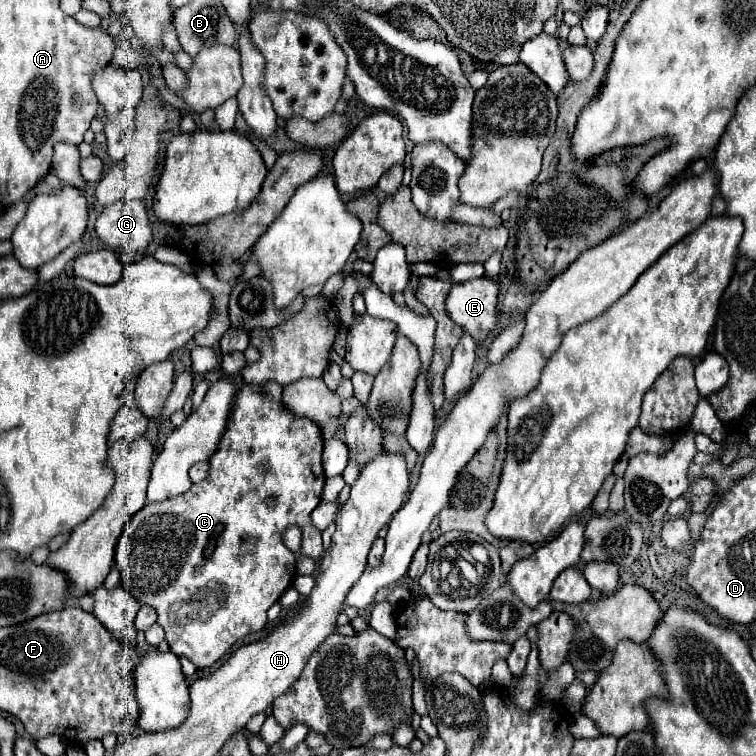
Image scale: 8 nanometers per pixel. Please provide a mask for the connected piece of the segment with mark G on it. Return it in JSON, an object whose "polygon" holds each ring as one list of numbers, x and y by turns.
{"polygon":[[119,200,107,206,95,222,95,232,99,240,113,250,127,248,141,252,153,242,147,210,141,200]]}

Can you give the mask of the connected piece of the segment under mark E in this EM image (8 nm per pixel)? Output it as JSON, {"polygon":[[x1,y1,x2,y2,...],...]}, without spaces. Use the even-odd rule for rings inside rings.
{"polygon":[[483,276,463,286,453,286,445,310,453,322,483,342,497,322,497,296,499,282]]}

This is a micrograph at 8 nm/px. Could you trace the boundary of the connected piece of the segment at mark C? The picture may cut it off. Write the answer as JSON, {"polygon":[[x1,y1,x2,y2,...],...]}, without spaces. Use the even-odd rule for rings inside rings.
{"polygon":[[243,386,239,390,239,398,235,404,235,414,231,416,231,426,227,428,227,434,223,434,217,452,211,456,209,464,209,476,199,482,193,484,185,494,179,494,175,498,163,500,163,502,151,502,145,504,135,516,131,516,131,520,127,522,123,536,119,540,117,546,117,560,115,566,119,568,119,572,123,574,123,580,127,584,127,592,141,604,149,604,151,608,157,610,157,622,163,626,165,634,167,634,167,642,171,646,171,652,177,654,179,658,185,656,189,658,197,668,209,668,213,666,217,660,221,660,235,642,243,640,247,634,255,634,261,632,267,624,267,610,279,600,279,596,291,586,293,576,295,576,295,564,297,564,297,556,285,548,283,544,283,530,287,526,297,524,303,530,303,546,301,546,301,554,309,556,313,562,317,562,323,556,323,544,321,544,321,530,317,530,311,522,311,512,315,510,315,506,321,502,321,490,323,490,323,482,325,482,325,474,321,470,321,450,323,450,323,436,321,436,321,428,311,422,309,418,291,414,291,410,287,410,281,402,271,402,265,396,261,396,257,386]]}

